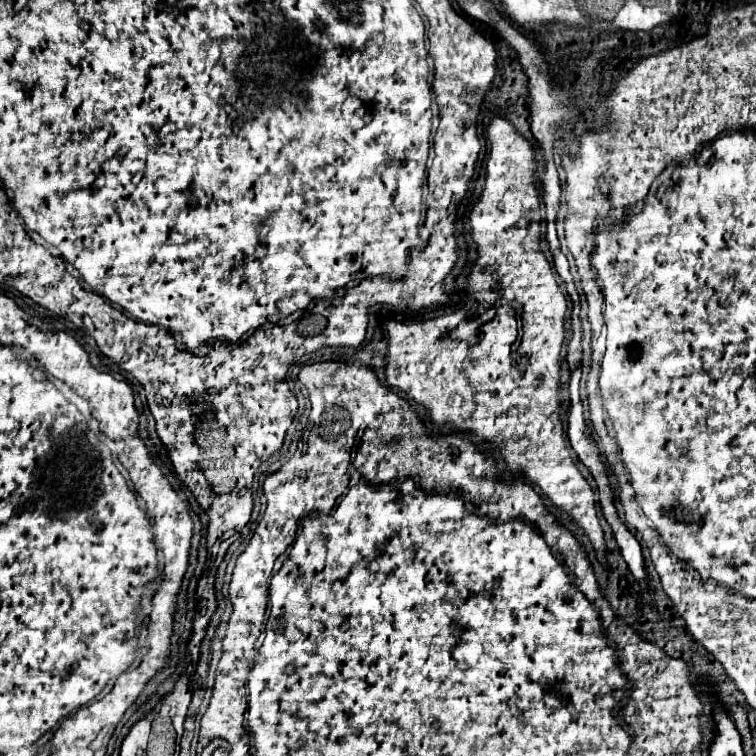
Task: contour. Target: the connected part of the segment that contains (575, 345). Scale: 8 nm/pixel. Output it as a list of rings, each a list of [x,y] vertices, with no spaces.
[[[563,264],[563,266],[557,266],[557,270],[561,272],[561,276],[563,276],[563,280],[565,280],[565,284],[567,284],[567,292],[569,292],[569,296],[571,296],[571,300],[573,300],[573,312],[571,312],[571,322],[573,322],[573,336],[571,336],[571,340],[569,340],[569,344],[567,344],[567,356],[565,356],[565,360],[567,360],[567,364],[569,364],[569,370],[571,370],[571,374],[579,368],[579,362],[581,362],[581,320],[579,320],[579,296],[577,296],[577,292],[575,292],[575,286],[573,286],[573,282],[571,282],[571,274],[569,274],[569,266],[567,264]]]

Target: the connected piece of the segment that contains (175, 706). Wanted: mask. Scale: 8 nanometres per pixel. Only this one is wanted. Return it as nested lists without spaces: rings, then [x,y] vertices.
[[[183,674],[177,684],[175,684],[175,690],[165,696],[159,704],[169,704],[169,718],[177,730],[177,736],[183,736],[183,722],[187,717],[188,707],[191,702],[191,692],[189,688],[190,679]]]

